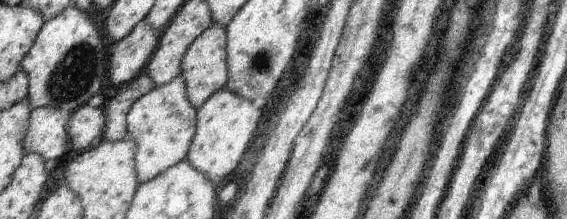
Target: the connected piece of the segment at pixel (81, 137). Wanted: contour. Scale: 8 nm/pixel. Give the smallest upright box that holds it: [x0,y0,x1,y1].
[70,106,106,152]

